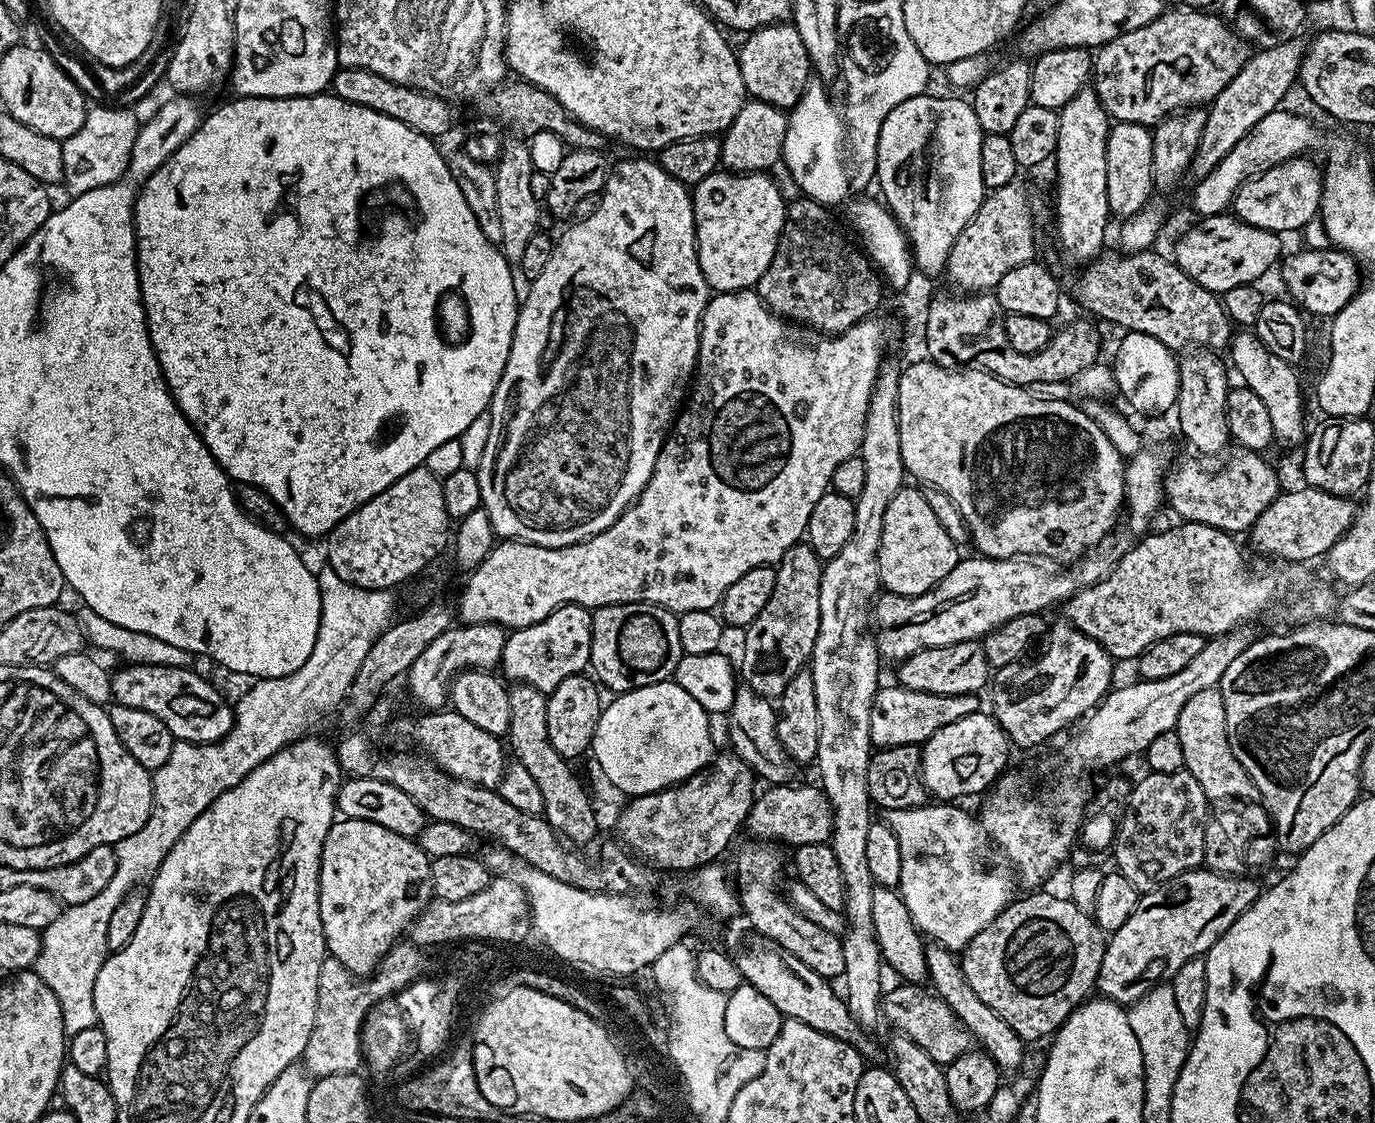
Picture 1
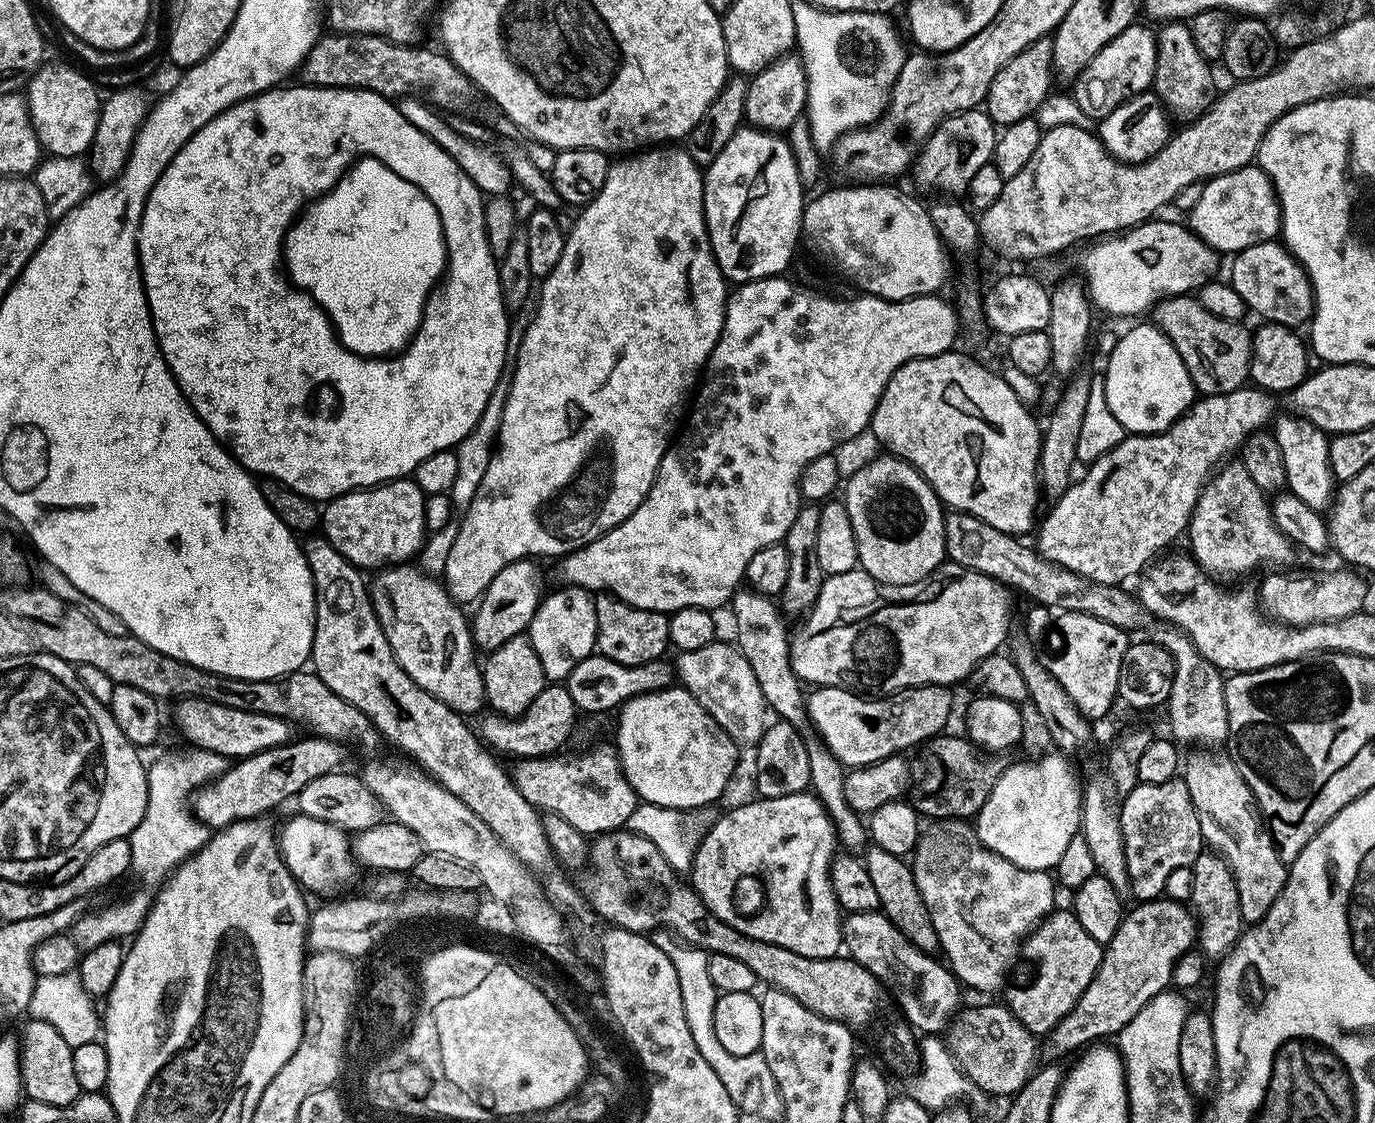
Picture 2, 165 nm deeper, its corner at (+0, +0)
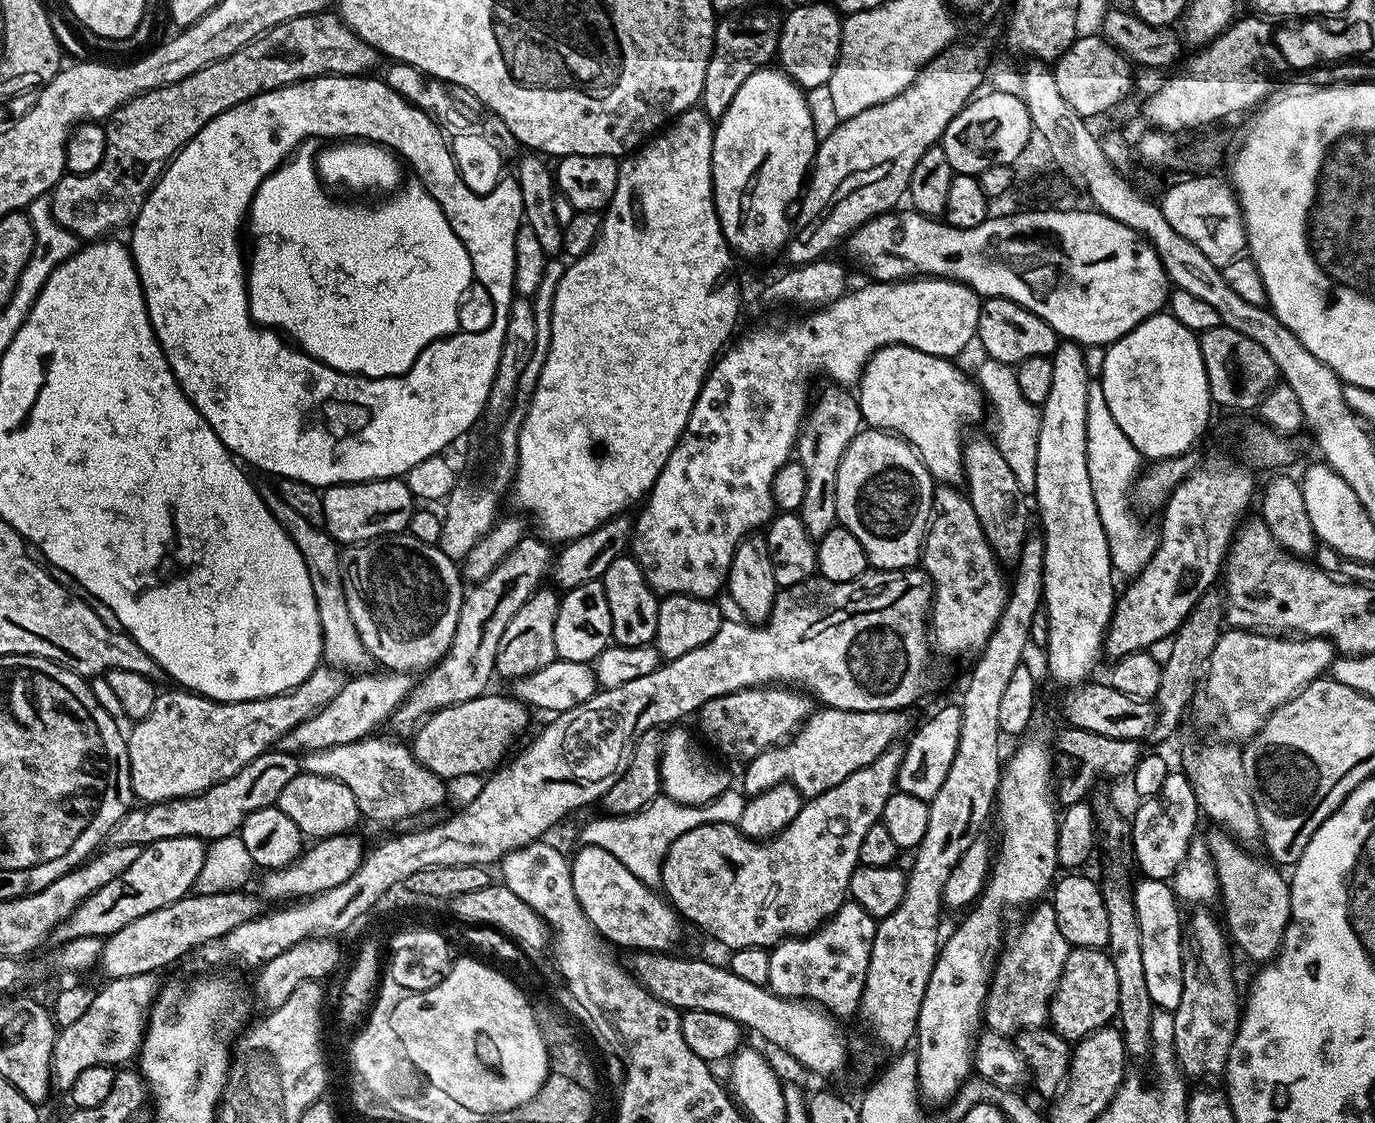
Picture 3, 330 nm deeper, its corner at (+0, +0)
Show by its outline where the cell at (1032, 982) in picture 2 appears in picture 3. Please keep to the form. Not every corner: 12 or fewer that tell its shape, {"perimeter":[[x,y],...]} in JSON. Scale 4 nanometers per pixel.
{"perimeter":[[1072,948],[1048,1003],[1075,1042],[1109,1027],[1118,974],[1107,951]]}

